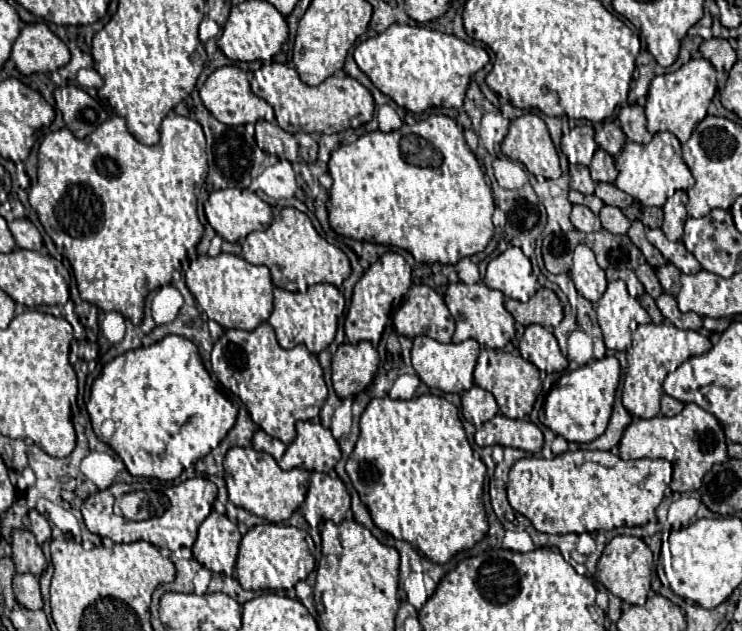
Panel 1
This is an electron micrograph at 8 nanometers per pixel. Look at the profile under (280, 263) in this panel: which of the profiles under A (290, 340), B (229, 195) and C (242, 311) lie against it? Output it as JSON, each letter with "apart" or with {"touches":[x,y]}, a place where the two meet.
{"A":{"touches":[307,287]},"B":{"touches":[260,230]},"C":{"touches":[259,265]}}

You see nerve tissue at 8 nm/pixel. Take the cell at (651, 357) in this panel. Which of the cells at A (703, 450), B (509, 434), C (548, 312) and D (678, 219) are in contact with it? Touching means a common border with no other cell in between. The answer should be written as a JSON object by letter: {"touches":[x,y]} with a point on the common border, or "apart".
{"A":{"touches":[646,418]},"B":"apart","C":"apart","D":"apart"}

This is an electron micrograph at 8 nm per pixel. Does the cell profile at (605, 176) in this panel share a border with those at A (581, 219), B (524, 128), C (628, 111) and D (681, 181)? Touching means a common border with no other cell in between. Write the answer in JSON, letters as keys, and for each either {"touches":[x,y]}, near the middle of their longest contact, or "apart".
{"A":"apart","B":"apart","C":"apart","D":{"touches":[616,169]}}

